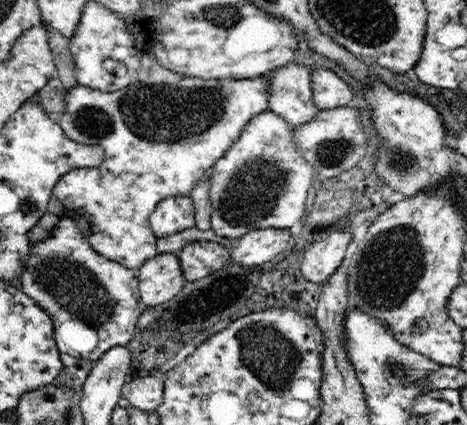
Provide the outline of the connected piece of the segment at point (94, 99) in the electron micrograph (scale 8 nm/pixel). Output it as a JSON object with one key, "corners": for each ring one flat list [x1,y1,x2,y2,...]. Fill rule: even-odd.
{"corners":[[141,54,140,61,139,78,128,87,103,92,77,84,65,91,65,110,55,116,65,136,76,143,101,146,105,159,99,167,68,171,53,189,54,197,63,204,65,215,78,225,99,254,135,271,159,254,157,236,149,223,157,203,173,194,190,194,216,161,229,151,248,121,268,110,270,95,270,80,266,74,241,80,186,78,164,69,152,54]]}

